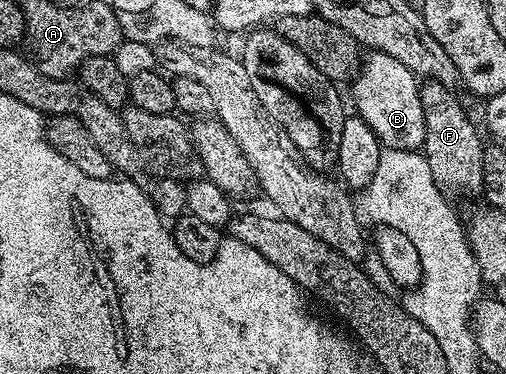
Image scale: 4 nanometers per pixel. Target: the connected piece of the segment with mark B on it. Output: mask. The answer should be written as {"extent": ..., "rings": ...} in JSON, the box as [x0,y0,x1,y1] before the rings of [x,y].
{"extent":[353,50,425,151],"rings":[[[372,50],[368,55],[370,55],[368,59],[366,56],[362,60],[353,79],[353,84],[355,83],[354,114],[368,123],[384,148],[419,151],[425,141],[425,113],[421,109],[421,97],[419,96],[420,80],[412,71],[405,69],[405,65],[397,61],[397,57],[389,57],[389,53]]]}

